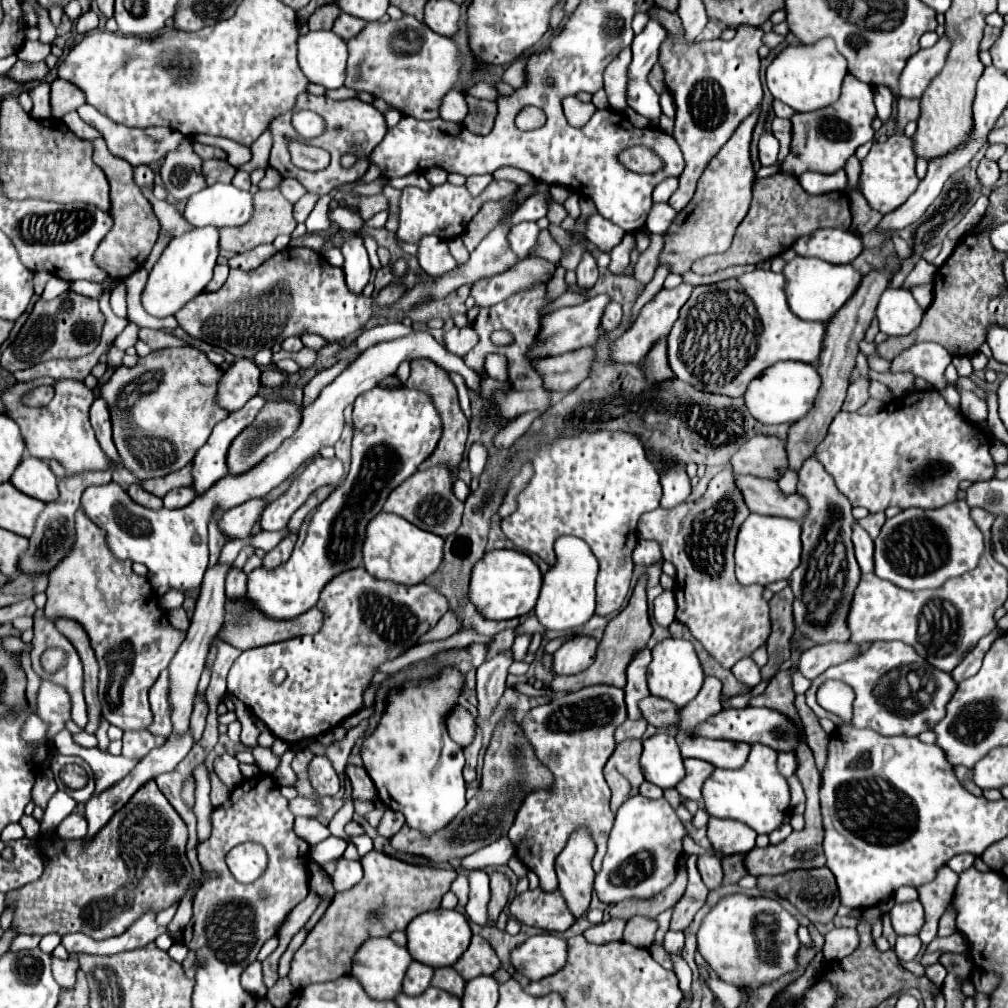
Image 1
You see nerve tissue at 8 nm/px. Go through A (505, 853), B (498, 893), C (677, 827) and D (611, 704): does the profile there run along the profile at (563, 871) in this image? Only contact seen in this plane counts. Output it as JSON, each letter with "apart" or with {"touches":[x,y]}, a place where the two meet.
{"A":"apart","B":"apart","C":{"touches":[593,884]},"D":{"touches":[564,848]}}

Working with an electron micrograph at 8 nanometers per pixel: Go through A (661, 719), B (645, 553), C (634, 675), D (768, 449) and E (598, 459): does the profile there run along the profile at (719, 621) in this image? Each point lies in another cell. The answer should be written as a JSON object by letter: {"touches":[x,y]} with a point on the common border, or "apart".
{"A":"apart","B":{"touches":[656,543]},"C":"apart","D":{"touches":[733,469]},"E":{"touches":[640,518]}}

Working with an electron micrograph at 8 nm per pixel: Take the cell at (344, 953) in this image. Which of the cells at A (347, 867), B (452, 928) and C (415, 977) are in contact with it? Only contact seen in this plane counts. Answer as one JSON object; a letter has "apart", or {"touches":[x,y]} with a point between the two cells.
{"A":{"touches":[355,883]},"B":{"touches":[419,915]},"C":"apart"}

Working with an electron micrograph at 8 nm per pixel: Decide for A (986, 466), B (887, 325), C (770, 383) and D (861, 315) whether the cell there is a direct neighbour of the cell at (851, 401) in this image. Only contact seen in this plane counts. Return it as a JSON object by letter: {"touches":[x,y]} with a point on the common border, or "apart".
{"A":{"touches":[849,411]},"B":"apart","C":"apart","D":{"touches":[845,396]}}

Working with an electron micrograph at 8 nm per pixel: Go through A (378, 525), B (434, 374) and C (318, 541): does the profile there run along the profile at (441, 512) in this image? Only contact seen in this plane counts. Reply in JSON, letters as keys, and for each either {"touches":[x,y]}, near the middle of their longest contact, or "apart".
{"A":{"touches":[413,523]},"B":{"touches":[438,464]},"C":{"touches":[396,486]}}

